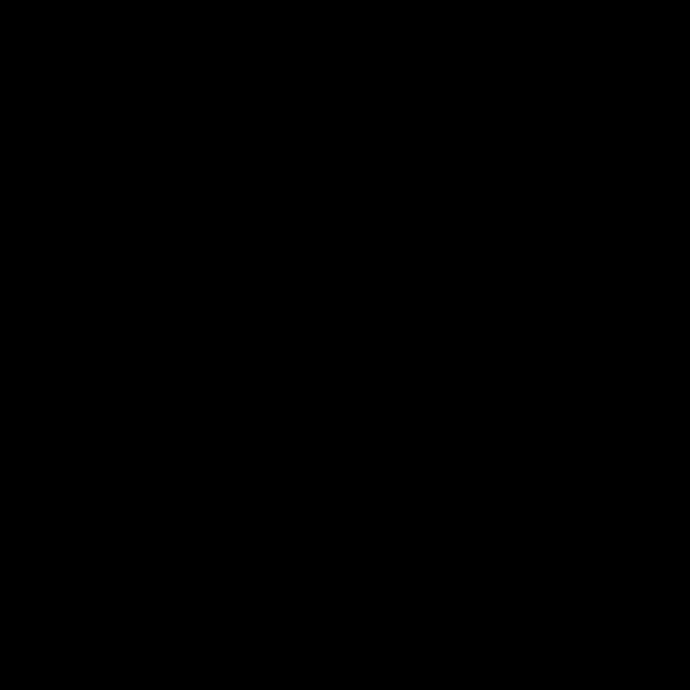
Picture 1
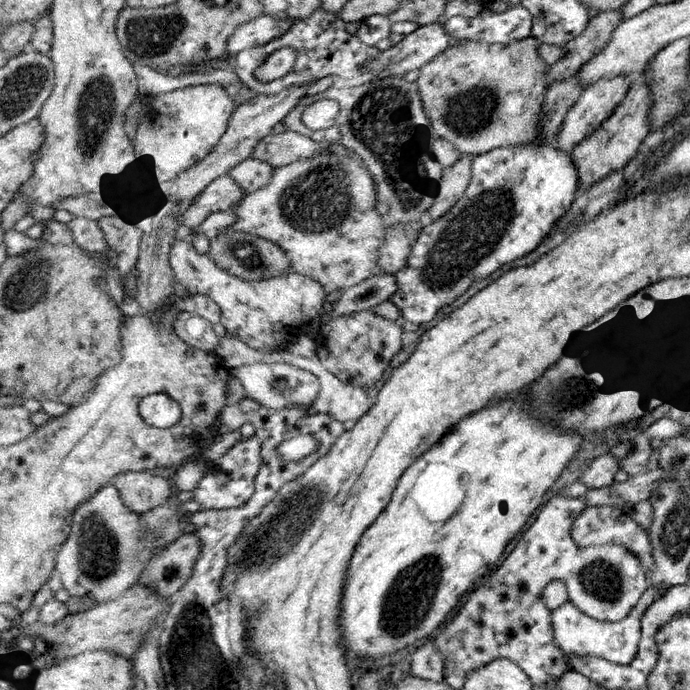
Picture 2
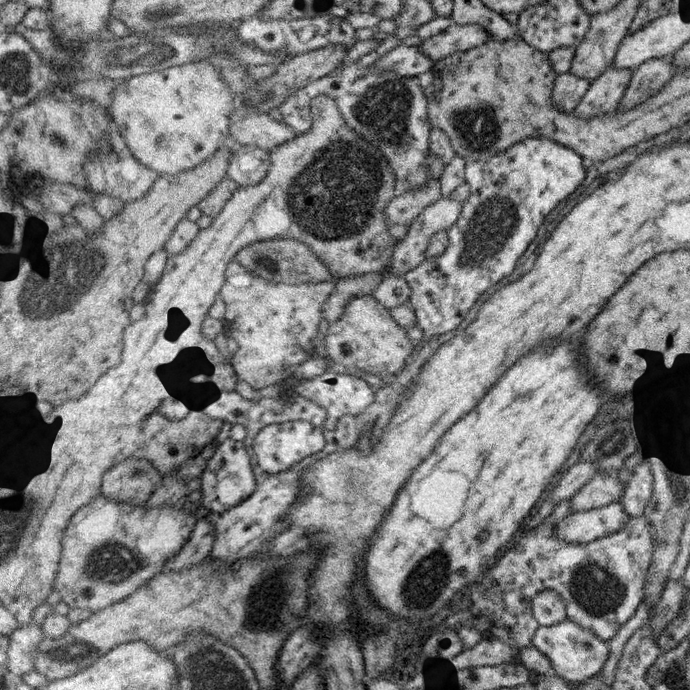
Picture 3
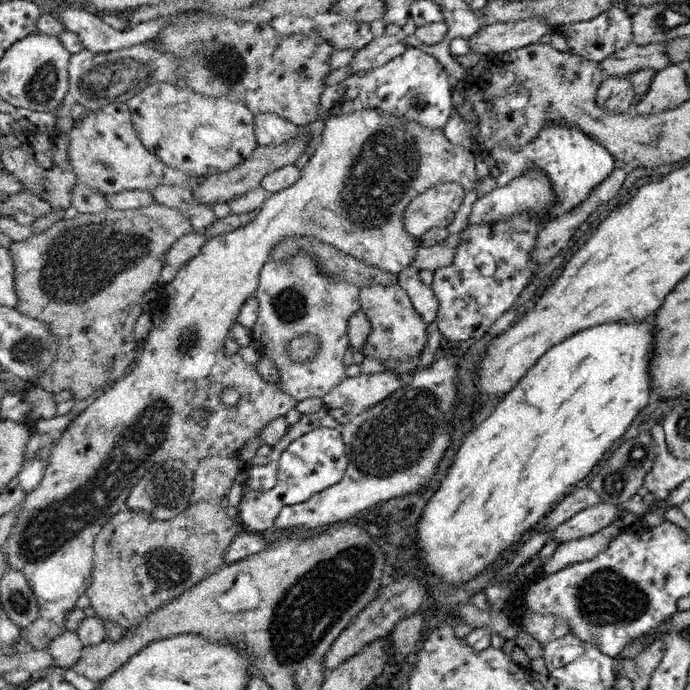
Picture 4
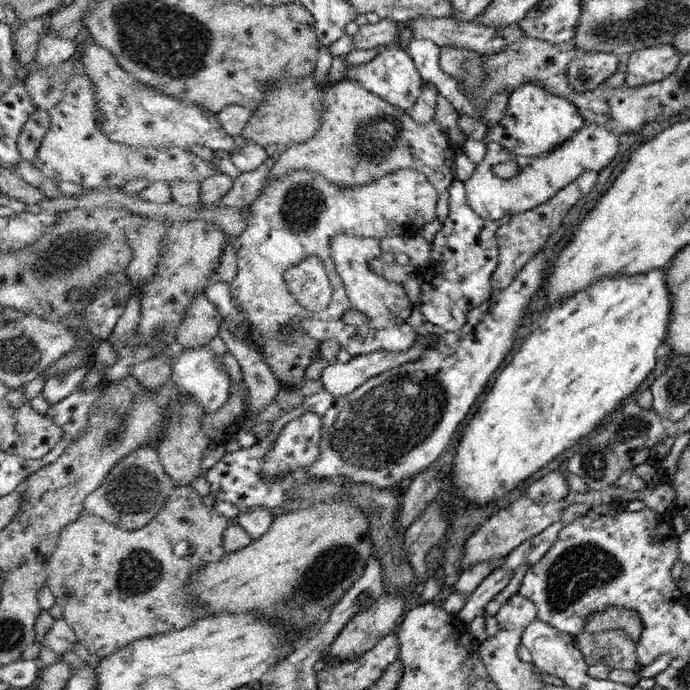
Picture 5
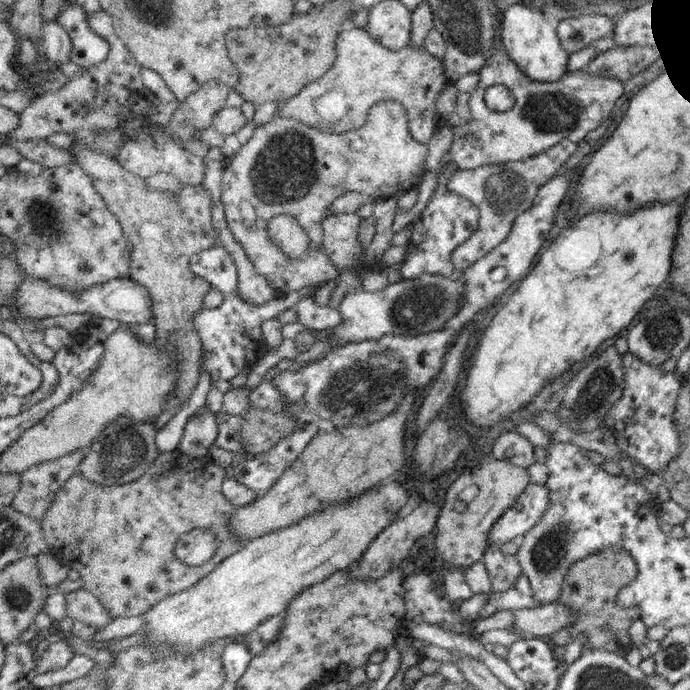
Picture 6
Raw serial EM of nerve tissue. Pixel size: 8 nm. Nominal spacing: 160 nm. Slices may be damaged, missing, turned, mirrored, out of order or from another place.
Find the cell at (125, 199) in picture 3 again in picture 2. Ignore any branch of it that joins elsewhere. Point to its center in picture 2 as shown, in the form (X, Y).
(88, 150)

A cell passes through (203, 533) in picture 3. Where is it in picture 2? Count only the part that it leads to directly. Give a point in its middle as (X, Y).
(167, 572)

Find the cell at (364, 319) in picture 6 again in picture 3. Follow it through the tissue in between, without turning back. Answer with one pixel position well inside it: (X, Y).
(341, 395)

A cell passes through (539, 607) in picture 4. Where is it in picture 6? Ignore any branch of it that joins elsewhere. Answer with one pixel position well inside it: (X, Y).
(589, 511)

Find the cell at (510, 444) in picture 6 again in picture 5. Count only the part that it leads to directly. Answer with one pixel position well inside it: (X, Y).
(554, 487)

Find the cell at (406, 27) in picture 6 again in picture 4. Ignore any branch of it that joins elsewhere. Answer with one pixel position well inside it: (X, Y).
(415, 88)

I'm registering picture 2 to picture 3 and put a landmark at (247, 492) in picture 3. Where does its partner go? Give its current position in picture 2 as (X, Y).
(253, 504)

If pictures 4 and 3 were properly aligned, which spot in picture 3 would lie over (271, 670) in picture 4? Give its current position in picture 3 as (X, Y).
(240, 650)

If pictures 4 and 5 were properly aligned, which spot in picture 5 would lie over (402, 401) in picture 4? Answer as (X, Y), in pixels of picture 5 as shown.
(390, 387)

